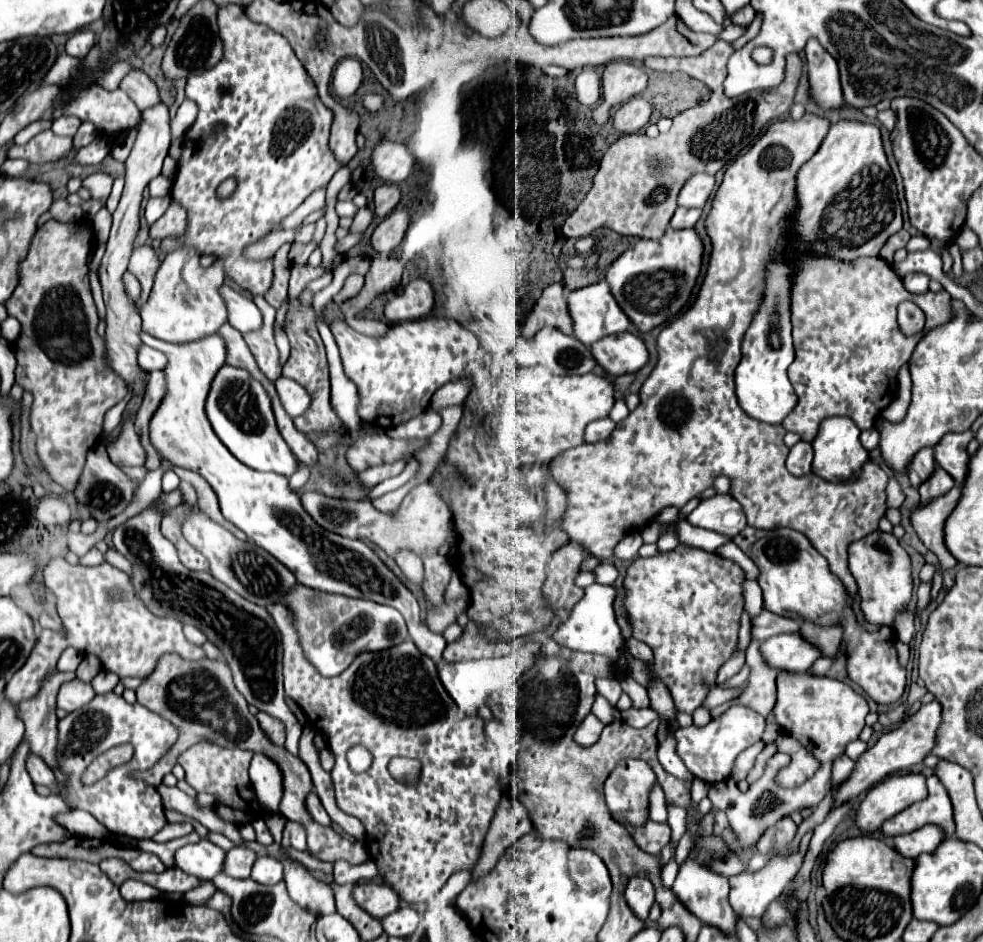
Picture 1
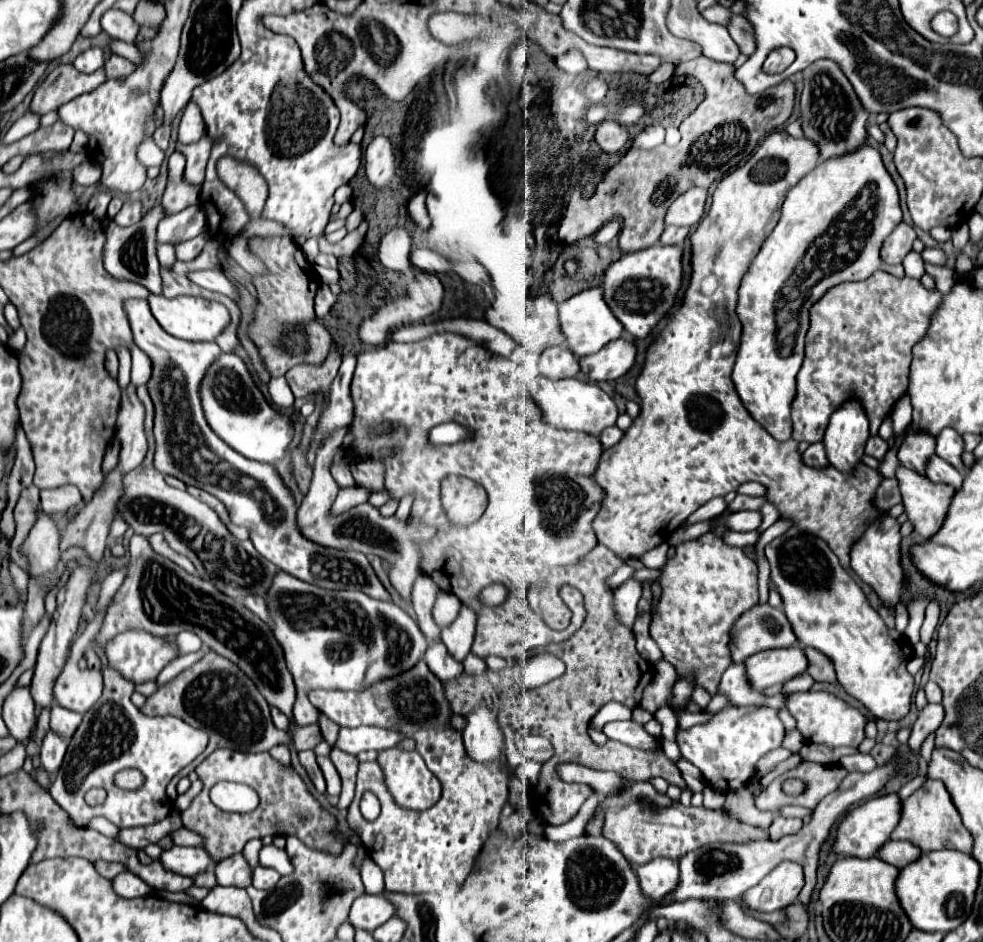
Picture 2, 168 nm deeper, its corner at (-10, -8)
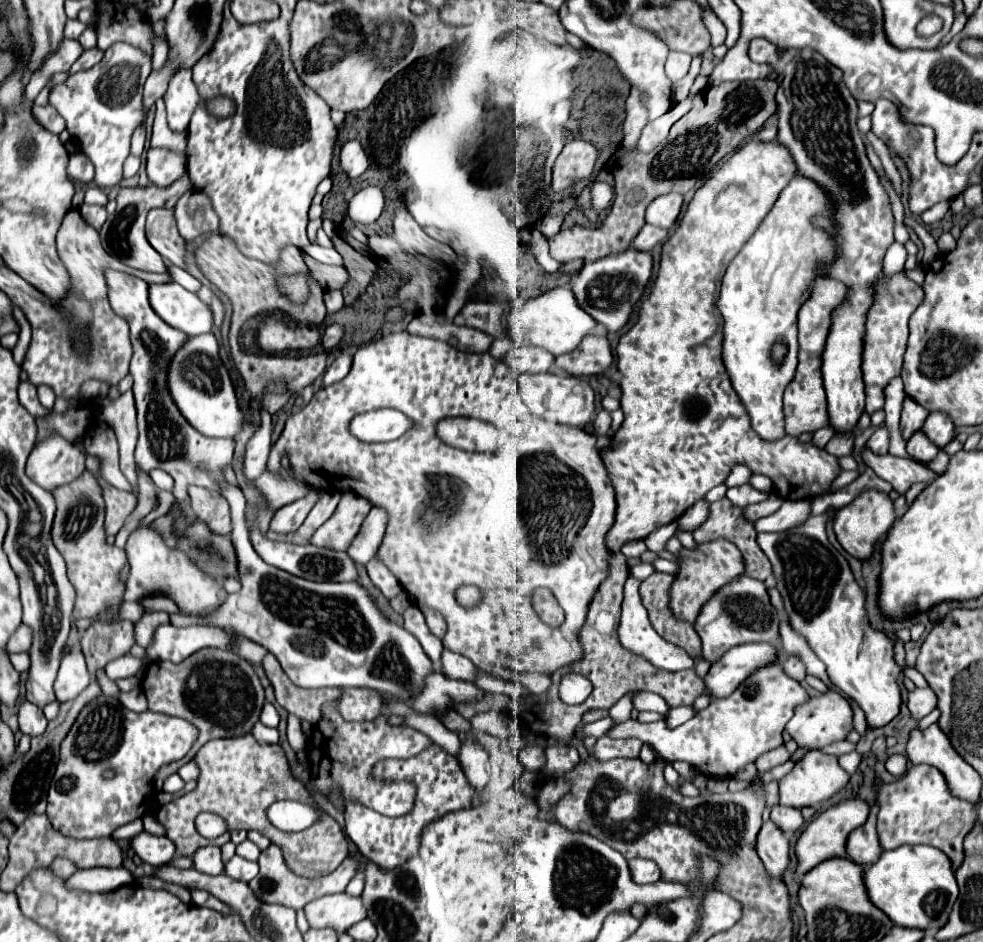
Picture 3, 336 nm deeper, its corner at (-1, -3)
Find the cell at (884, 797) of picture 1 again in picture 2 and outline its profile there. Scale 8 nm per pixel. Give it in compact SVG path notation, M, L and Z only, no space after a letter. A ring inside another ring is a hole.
M897 793L869 799L867 803L859 805L851 813L847 813L847 817L839 823L833 851L845 853L845 855L855 855L861 859L869 859L869 857L877 855L879 847L889 841L889 835L897 827L899 819L901 819L901 797Z

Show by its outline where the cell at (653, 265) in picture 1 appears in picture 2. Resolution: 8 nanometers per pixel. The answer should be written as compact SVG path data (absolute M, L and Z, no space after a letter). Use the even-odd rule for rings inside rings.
M655 245L643 251L623 253L619 261L611 263L603 275L605 301L623 327L637 339L645 339L655 325L675 307L677 293L683 285L683 247Z

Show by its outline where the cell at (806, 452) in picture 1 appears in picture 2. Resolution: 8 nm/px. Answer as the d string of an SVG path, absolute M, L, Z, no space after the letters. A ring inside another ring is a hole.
M815 443L815 445L809 445L807 451L803 453L803 463L807 467L813 467L813 469L823 469L829 465L827 457L825 457L825 449L823 449L823 443Z

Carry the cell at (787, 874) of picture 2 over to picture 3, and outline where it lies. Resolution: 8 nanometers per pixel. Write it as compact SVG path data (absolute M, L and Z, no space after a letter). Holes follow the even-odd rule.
M764 822L758 840L756 840L756 852L764 866L768 866L768 874L774 878L782 878L788 862L790 862L790 844L784 832L772 822Z

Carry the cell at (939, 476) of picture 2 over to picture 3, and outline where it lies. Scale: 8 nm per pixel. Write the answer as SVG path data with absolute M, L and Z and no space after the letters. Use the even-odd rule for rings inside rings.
M922 430L914 432L908 438L908 454L914 456L914 458L918 458L918 460L932 460L932 458L936 458L938 450L940 448Z

